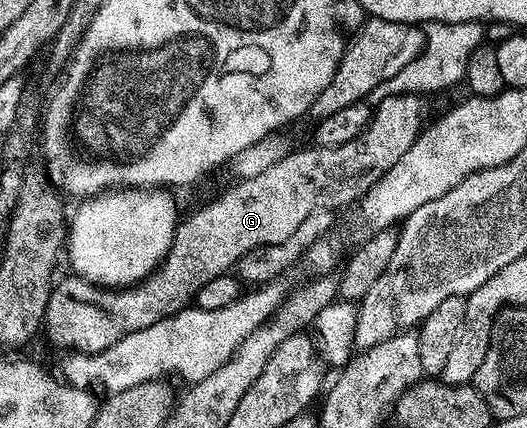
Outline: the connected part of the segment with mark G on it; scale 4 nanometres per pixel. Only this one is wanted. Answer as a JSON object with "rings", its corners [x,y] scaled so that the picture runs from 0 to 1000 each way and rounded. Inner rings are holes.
{"rings":[[[763,220],[759,224],[725,229],[721,236],[712,238],[706,283],[698,290],[698,299],[687,306],[687,315],[679,315],[679,325],[664,325],[664,334],[649,334],[649,343],[634,343],[632,348],[590,343],[592,348],[569,348],[564,357],[541,355],[537,364],[533,364],[531,376],[520,381],[520,390],[510,390],[507,400],[497,400],[497,409],[482,409],[482,418],[467,418],[465,423],[450,423],[435,430],[435,442],[429,444],[419,460],[406,463],[397,479],[383,481],[374,498],[361,500],[351,516],[347,509],[347,514],[336,523],[334,547],[326,551],[326,572],[321,577],[319,591],[311,598],[311,607],[306,610],[304,621],[300,621],[285,645],[271,647],[260,666],[214,680],[188,666],[175,666],[169,657],[157,657],[154,647],[142,643],[129,643],[129,650],[125,650],[123,657],[112,659],[112,654],[108,654],[104,664],[97,668],[97,685],[91,706],[85,713],[80,748],[80,778],[85,778],[85,783],[91,785],[95,804],[108,806],[110,813],[121,815],[120,820],[135,820],[140,825],[192,825],[201,811],[224,801],[224,792],[231,792],[239,783],[254,783],[254,773],[269,773],[269,764],[287,764],[290,755],[300,755],[323,736],[343,731],[343,727],[359,720],[359,715],[370,706],[372,682],[380,673],[389,671],[391,661],[398,659],[402,652],[431,640],[435,631],[452,614],[452,605],[459,605],[459,596],[467,596],[467,586],[482,586],[484,582],[495,582],[507,572],[535,568],[535,558],[543,558],[545,551],[552,549],[554,542],[586,507],[586,502],[596,502],[603,493],[619,493],[620,488],[643,493],[651,479],[660,479],[666,470],[668,477],[681,472],[683,463],[689,460],[691,449],[710,428],[717,428],[717,418],[725,418],[725,409],[732,409],[732,400],[740,400],[740,390],[748,390],[748,381],[755,381],[755,371],[763,371],[763,362],[770,362],[770,353],[778,353],[778,343],[789,332],[791,320],[797,318],[801,294],[806,290],[805,245],[797,236],[803,234],[786,220]]]}

